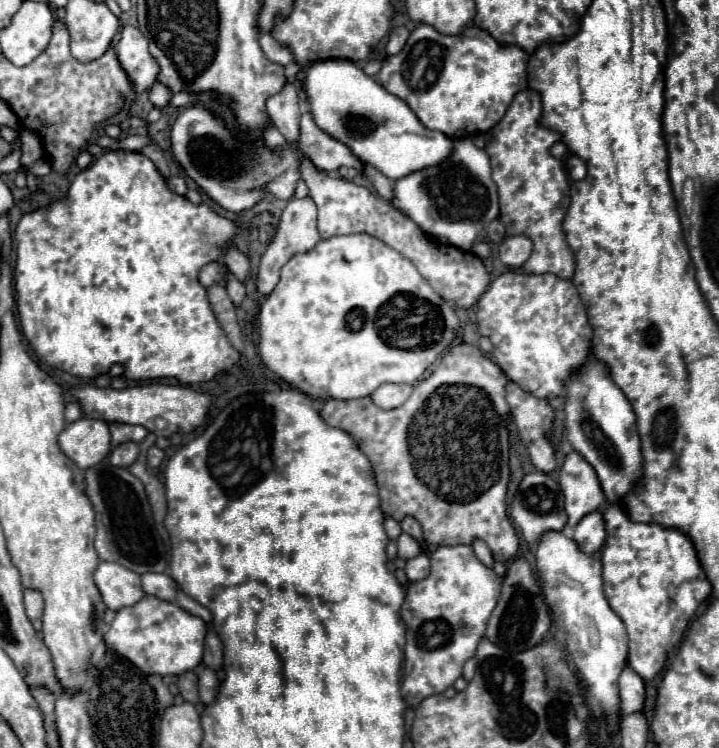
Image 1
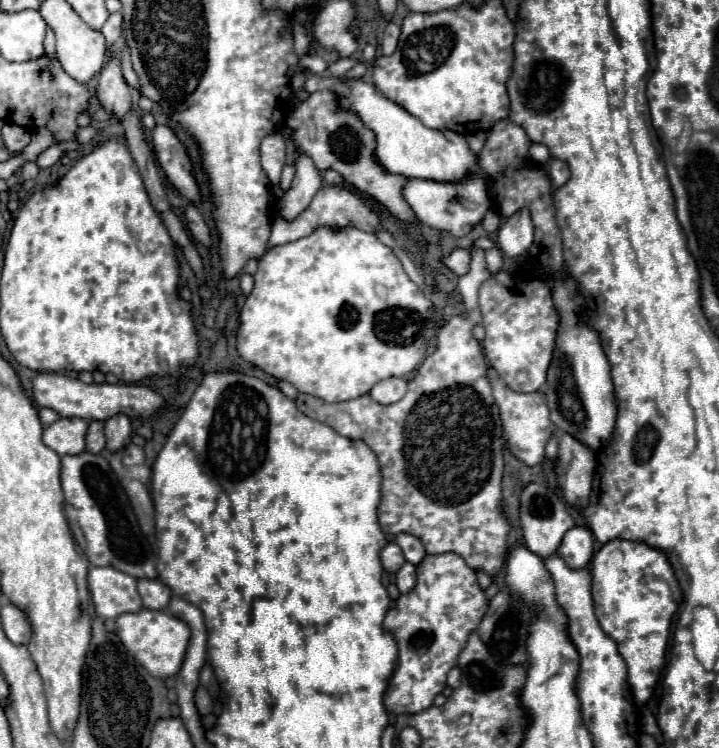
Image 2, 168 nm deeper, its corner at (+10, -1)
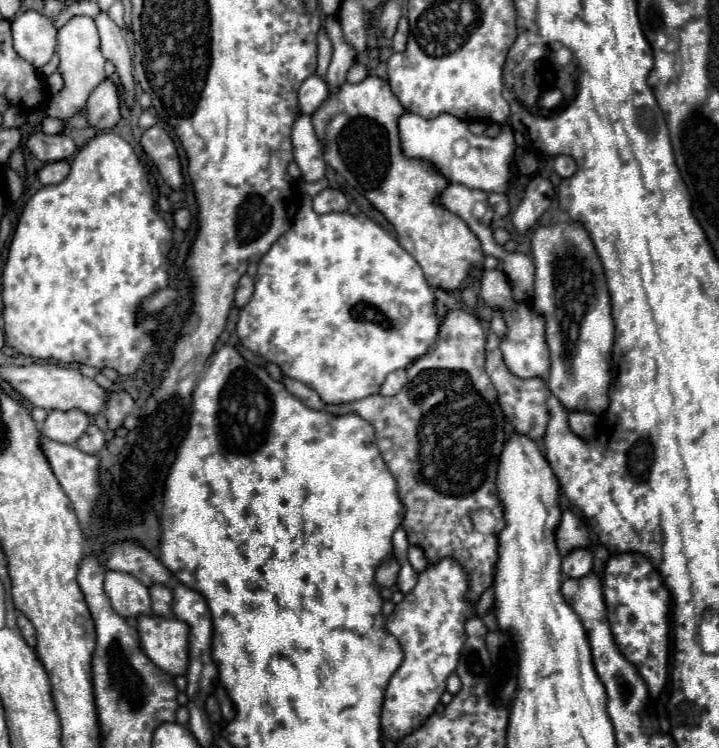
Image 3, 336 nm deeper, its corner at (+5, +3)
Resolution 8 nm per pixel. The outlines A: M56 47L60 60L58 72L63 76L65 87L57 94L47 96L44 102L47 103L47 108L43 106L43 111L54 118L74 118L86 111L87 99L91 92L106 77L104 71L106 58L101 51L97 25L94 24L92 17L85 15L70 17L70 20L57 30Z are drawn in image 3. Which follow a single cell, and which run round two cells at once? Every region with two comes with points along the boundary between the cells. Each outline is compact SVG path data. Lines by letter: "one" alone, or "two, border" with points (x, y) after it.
A: one

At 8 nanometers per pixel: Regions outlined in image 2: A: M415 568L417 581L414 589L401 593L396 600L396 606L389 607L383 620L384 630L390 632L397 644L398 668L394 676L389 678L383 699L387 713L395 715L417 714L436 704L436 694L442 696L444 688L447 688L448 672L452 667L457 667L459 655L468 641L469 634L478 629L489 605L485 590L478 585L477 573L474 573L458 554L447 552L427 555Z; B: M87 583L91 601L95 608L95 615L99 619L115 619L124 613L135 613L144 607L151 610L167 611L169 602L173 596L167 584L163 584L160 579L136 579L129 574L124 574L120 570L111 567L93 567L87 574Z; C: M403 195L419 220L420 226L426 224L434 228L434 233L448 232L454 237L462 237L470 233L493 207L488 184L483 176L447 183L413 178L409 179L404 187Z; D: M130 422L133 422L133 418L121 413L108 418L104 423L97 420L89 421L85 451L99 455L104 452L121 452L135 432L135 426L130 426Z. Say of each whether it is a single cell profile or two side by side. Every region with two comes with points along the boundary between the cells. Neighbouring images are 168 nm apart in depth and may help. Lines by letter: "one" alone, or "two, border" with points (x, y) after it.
A: one
B: two, border (137, 579), (136, 589), (143, 606)
C: one
D: two, border (103, 423), (104, 448), (106, 451)

